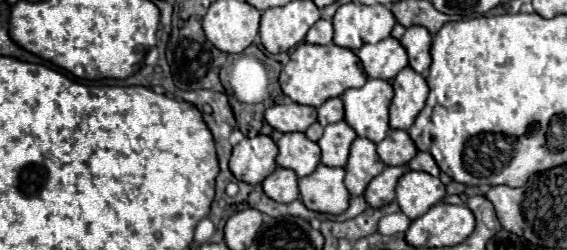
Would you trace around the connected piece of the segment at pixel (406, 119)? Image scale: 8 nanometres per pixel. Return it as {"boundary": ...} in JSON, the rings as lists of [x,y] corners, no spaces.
{"boundary":[[[404,68],[392,82],[394,98],[390,104],[390,128],[408,130],[422,112],[428,98],[428,84],[422,74]]]}

